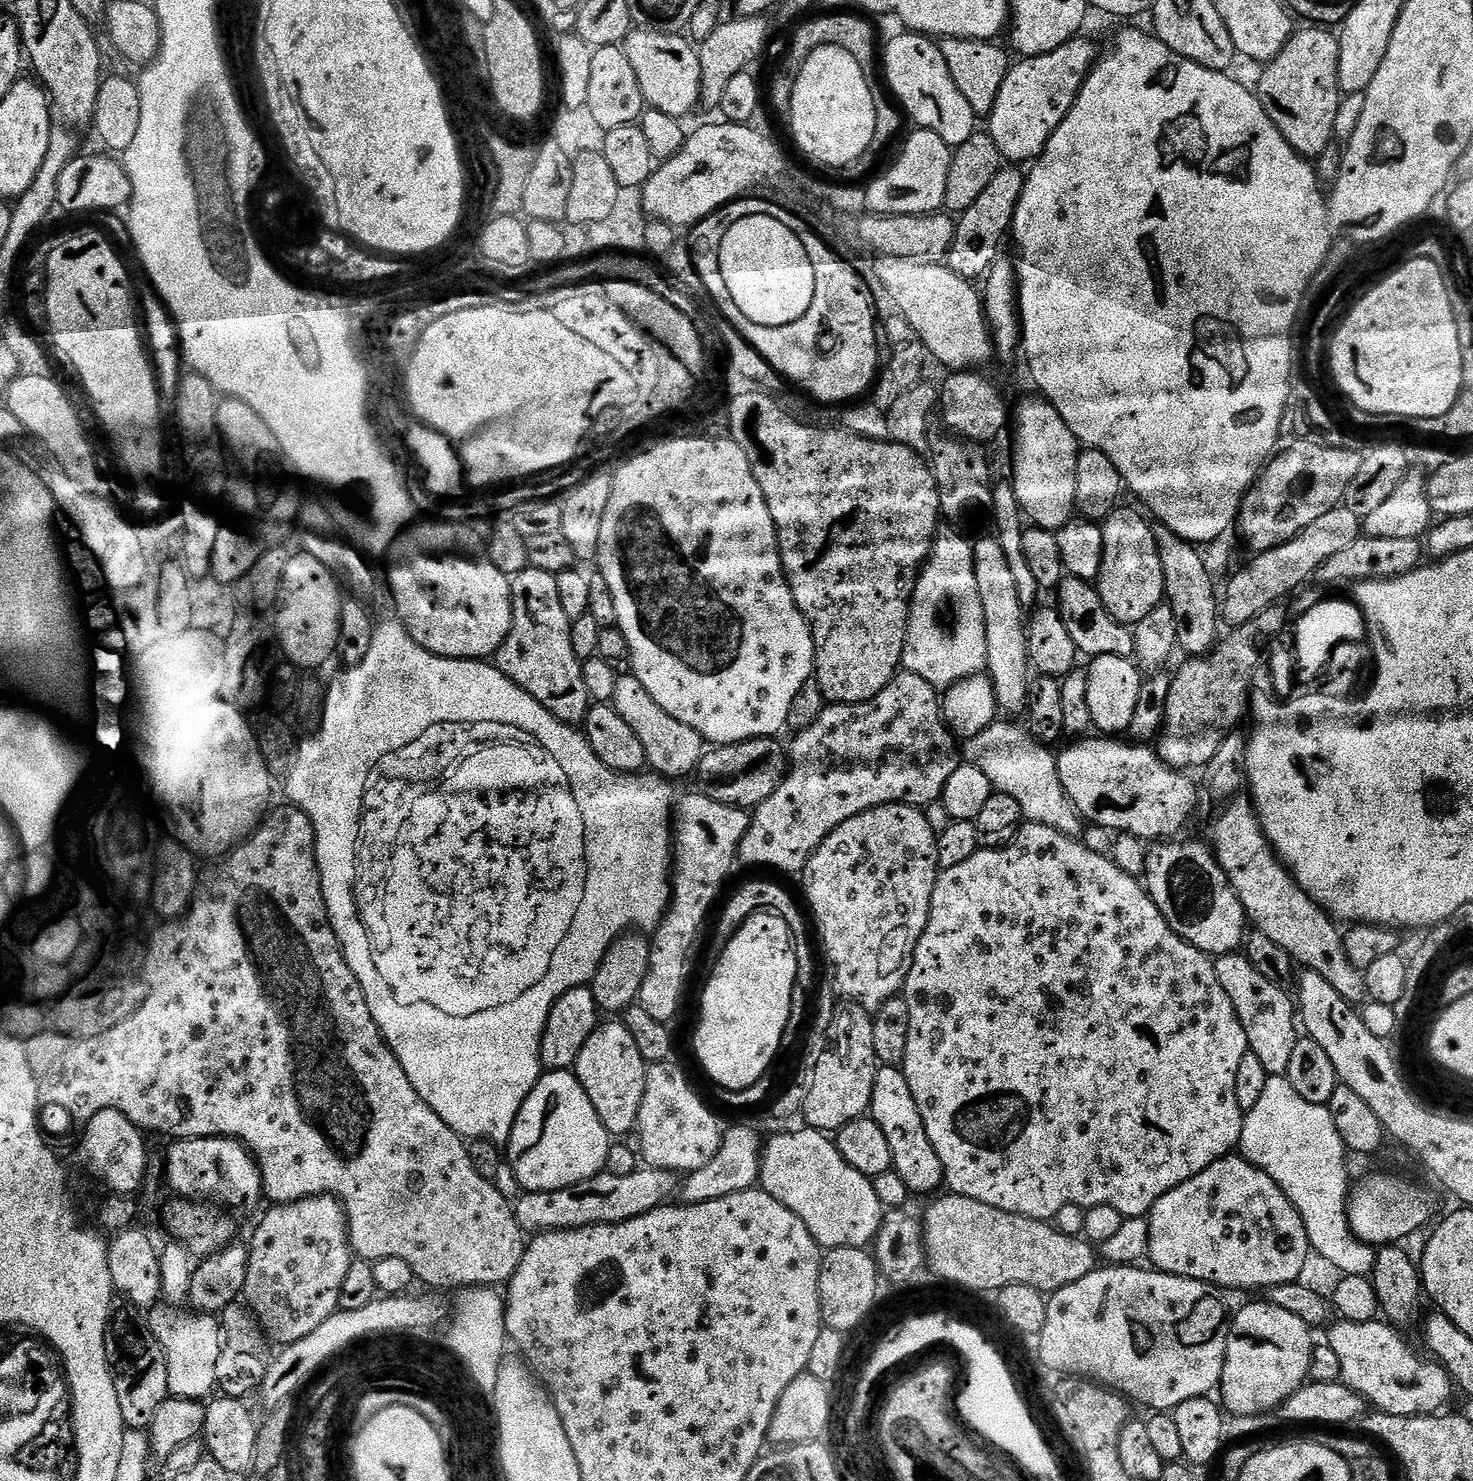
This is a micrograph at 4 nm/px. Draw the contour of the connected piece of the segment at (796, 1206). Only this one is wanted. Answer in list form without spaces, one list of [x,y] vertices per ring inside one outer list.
[[[803,1131],[784,1132],[763,1145],[759,1179],[763,1191],[798,1214],[821,1249],[867,1249],[876,1240],[886,1213],[875,1183],[854,1170],[825,1133]]]

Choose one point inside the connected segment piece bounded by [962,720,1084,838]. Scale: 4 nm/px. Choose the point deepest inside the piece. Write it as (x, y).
(1017, 764)

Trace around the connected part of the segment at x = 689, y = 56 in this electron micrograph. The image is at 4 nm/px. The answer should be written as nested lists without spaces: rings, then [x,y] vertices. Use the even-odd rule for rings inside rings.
[[[637,27],[622,45],[626,58],[630,58],[630,66],[634,66],[638,86],[642,86],[645,105],[677,118],[685,118],[698,108],[702,90],[699,51],[693,45],[691,48],[684,38],[674,32],[655,32],[652,28]]]

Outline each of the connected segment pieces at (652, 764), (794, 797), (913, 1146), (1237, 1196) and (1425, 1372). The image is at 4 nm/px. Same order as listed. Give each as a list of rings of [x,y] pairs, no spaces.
[[[631,674],[617,675],[614,694],[612,695],[611,706],[616,708],[618,714],[622,716],[623,721],[627,723],[638,734],[638,739],[642,742],[645,750],[647,767],[653,773],[659,774],[665,778],[672,776],[688,776],[697,771],[700,767],[700,760],[704,757],[706,751],[706,741],[686,722],[678,722],[678,718],[670,718],[654,698],[638,682],[638,678]]]
[[[903,670],[897,672],[895,678],[877,696],[866,702],[861,704],[829,703],[820,711],[818,718],[814,718],[814,722],[810,722],[810,726],[799,729],[795,736],[796,741],[793,742],[792,748],[790,744],[788,777],[784,779],[782,786],[778,786],[778,790],[774,790],[774,794],[770,794],[770,798],[766,798],[766,802],[762,802],[751,813],[751,824],[745,837],[741,840],[739,859],[745,860],[748,864],[757,864],[760,868],[777,868],[780,872],[803,873],[808,860],[816,853],[818,846],[822,846],[825,838],[834,830],[838,830],[838,826],[842,826],[842,822],[850,822],[850,818],[883,804],[906,803],[913,806],[925,806],[924,804],[932,804],[935,800],[937,803],[944,795],[944,787],[950,782],[950,774],[954,774],[958,767],[958,759],[956,760],[956,754],[958,758],[958,740],[953,736],[951,728],[944,720],[941,693],[934,686],[930,686],[930,682],[926,682],[926,678],[918,678],[918,674]]]
[[[884,1066],[877,1071],[870,1116],[878,1126],[882,1126],[882,1134],[886,1134],[886,1142],[890,1142],[892,1167],[902,1182],[906,1182],[909,1193],[916,1195],[917,1192],[920,1196],[928,1197],[939,1193],[939,1188],[944,1184],[944,1167],[934,1146],[930,1146],[922,1114],[918,1114],[918,1102],[914,1102],[914,1094],[910,1094],[910,1082],[906,1082],[899,1067]]]
[[[1239,1154],[1223,1156],[1202,1170],[1202,1174],[1194,1174],[1194,1178],[1162,1194],[1146,1219],[1150,1230],[1147,1259],[1152,1260],[1153,1269],[1203,1284],[1215,1284],[1217,1288],[1243,1290],[1251,1294],[1255,1288],[1267,1290],[1294,1284],[1303,1277],[1300,1275],[1310,1257],[1306,1226],[1290,1198],[1286,1198],[1270,1174],[1258,1170]]]
[[[1340,1318],[1327,1329],[1327,1332],[1326,1344],[1333,1348],[1341,1362],[1340,1380],[1363,1396],[1377,1412],[1384,1412],[1387,1416],[1436,1414],[1443,1409],[1440,1407],[1451,1398],[1452,1392],[1454,1393],[1452,1378],[1447,1370],[1435,1359],[1420,1360],[1419,1354],[1400,1337],[1403,1335],[1387,1322],[1381,1322],[1379,1319],[1370,1322],[1350,1322]]]

